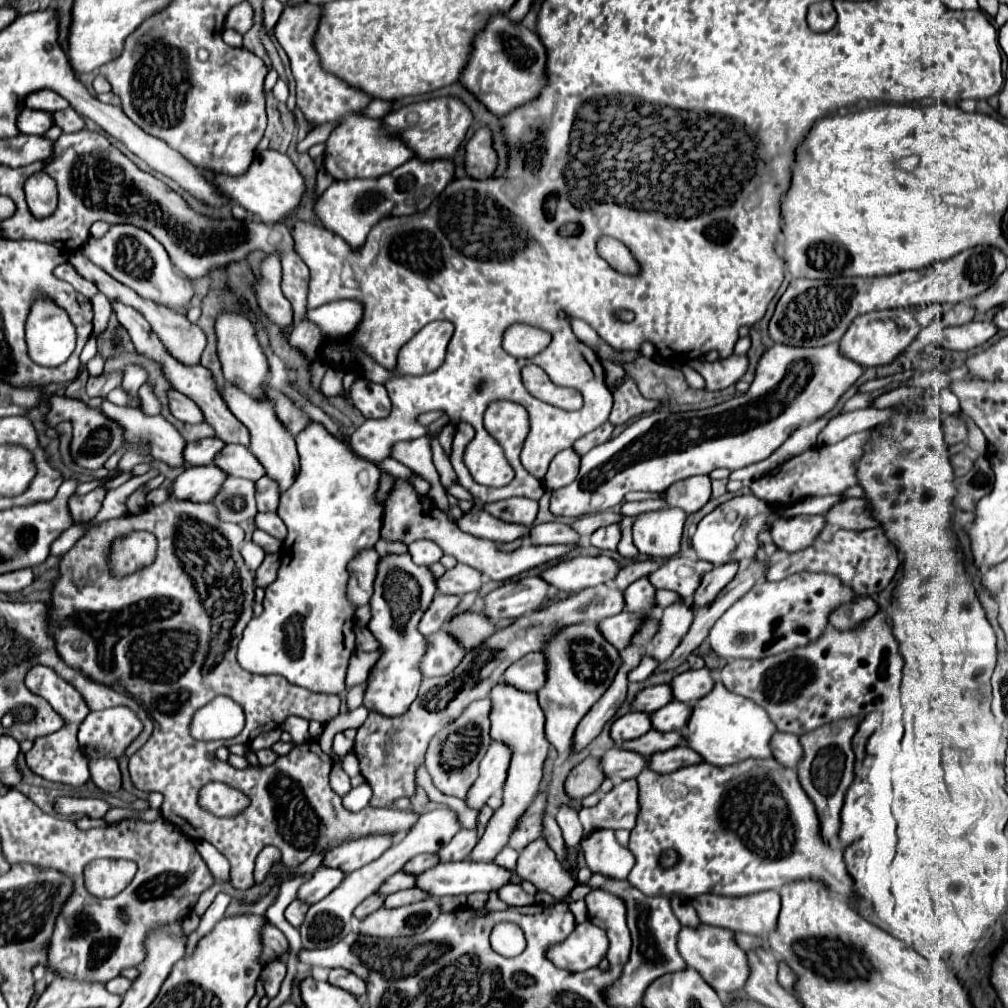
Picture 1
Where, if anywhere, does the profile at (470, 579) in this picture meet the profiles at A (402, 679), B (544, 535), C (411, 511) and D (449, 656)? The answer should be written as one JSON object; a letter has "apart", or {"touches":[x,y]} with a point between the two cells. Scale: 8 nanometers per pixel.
{"A":{"touches":[437,584]},"B":"apart","C":{"touches":[474,568]},"D":"apart"}

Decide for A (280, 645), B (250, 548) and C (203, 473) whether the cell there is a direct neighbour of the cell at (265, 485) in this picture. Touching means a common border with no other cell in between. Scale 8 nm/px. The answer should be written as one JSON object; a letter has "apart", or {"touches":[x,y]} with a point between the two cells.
{"A":{"touches":[278,501]},"B":"apart","C":"apart"}

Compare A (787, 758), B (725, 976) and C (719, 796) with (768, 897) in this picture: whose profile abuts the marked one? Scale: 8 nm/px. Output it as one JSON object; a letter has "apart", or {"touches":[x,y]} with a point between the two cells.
{"A":"apart","B":{"touches":[720,926]},"C":{"touches":[726,895]}}

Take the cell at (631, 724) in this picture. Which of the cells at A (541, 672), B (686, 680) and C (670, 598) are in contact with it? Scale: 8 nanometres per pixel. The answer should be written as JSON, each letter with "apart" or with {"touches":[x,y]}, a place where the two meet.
{"A":"apart","B":"apart","C":"apart"}

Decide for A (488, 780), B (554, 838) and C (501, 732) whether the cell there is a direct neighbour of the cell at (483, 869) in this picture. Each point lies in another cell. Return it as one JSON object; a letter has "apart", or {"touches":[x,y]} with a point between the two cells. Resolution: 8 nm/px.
{"A":"apart","B":"apart","C":{"touches":[480,861]}}

